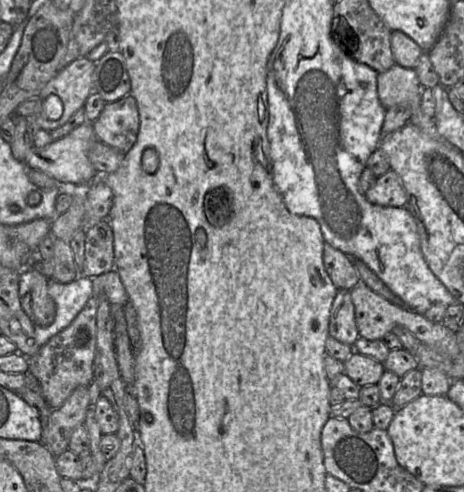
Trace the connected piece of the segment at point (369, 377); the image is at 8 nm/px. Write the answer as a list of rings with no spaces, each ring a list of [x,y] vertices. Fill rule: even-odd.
[[[354,352],[343,362],[344,374],[346,374],[356,385],[363,387],[379,382],[385,371],[384,365],[365,355]]]

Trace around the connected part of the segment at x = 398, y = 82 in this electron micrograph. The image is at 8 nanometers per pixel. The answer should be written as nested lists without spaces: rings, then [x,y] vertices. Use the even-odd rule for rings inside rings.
[[[396,63],[386,72],[377,75],[378,98],[386,110],[397,105],[409,106],[411,116],[408,123],[435,140],[445,140],[437,131],[434,118],[422,111],[423,89],[414,69]]]

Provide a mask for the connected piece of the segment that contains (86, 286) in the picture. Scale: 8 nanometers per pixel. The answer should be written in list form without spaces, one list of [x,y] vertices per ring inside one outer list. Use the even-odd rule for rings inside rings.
[[[82,275],[67,284],[52,279],[52,284],[47,282],[47,289],[56,304],[56,316],[53,323],[47,327],[34,325],[35,338],[40,347],[76,318],[93,296],[93,282],[91,278]]]

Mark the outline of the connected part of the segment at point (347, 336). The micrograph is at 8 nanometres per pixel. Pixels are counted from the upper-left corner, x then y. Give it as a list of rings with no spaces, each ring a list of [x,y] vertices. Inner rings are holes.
[[[338,289],[330,311],[328,330],[330,337],[351,346],[359,337],[349,290]]]

